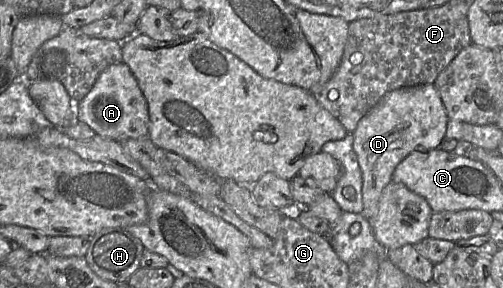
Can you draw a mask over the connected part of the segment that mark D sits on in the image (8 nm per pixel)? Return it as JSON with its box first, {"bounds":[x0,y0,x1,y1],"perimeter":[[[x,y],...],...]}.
{"bounds":[353,84,449,226],"perimeter":[[[434,84],[401,87],[387,93],[358,122],[353,149],[362,173],[361,215],[371,226],[378,212],[383,189],[392,181],[396,166],[411,152],[437,149],[442,143],[449,117]]]}

